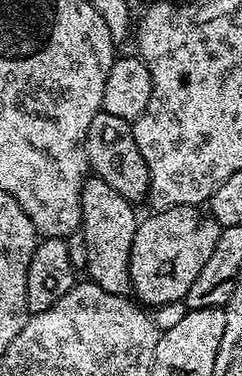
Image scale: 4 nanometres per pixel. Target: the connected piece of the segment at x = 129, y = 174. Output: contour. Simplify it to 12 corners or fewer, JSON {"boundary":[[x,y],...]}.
{"boundary":[[101,109],[86,133],[95,178],[147,200],[148,163],[129,120]]}

